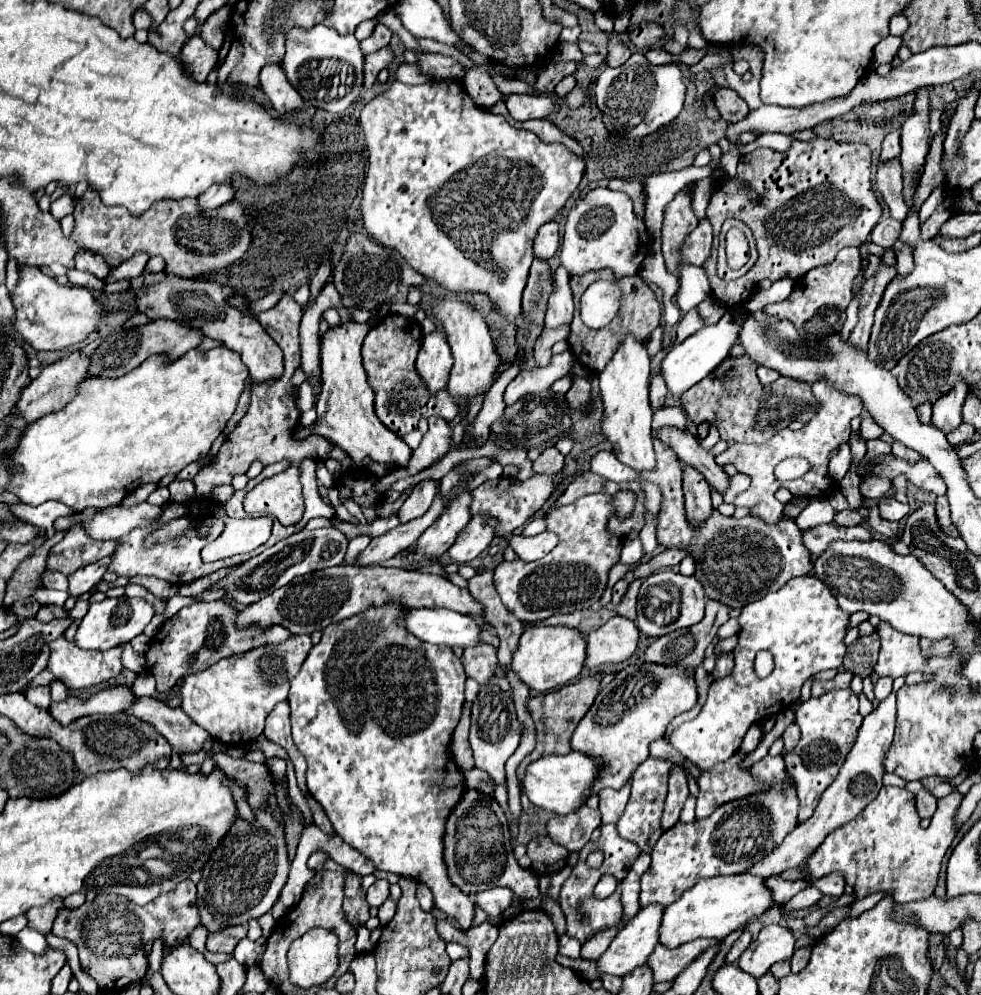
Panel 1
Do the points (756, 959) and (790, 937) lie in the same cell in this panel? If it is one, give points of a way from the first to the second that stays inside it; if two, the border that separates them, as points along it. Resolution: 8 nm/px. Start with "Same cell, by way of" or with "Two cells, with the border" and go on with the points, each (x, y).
Same cell, by way of (773, 944)

